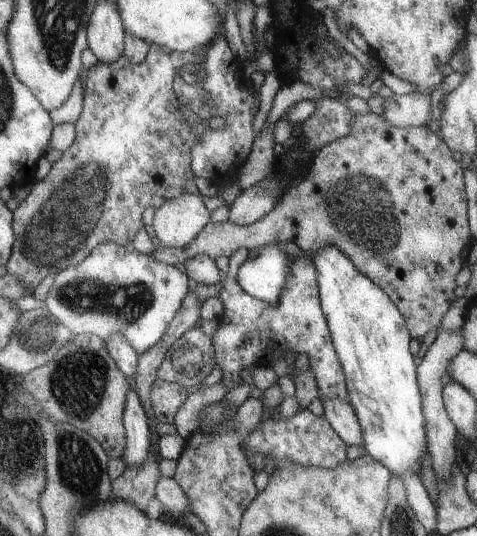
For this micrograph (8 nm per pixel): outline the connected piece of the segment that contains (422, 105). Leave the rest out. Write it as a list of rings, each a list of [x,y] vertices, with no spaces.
[[[411,92],[394,94],[383,99],[383,113],[380,115],[394,127],[418,127],[430,122],[431,95]]]

